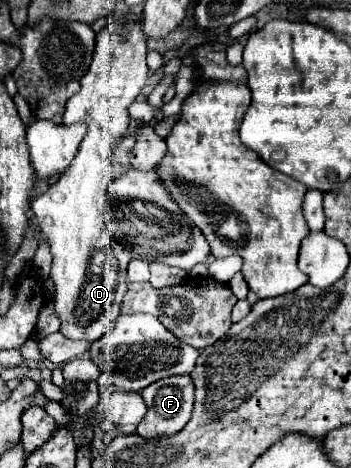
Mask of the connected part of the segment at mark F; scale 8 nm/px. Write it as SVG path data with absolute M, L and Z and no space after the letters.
M166 377L148 385L142 391L142 399L148 407L146 417L138 423L138 435L144 439L158 439L158 437L172 437L180 433L186 423L190 421L194 409L194 383L190 377Z

